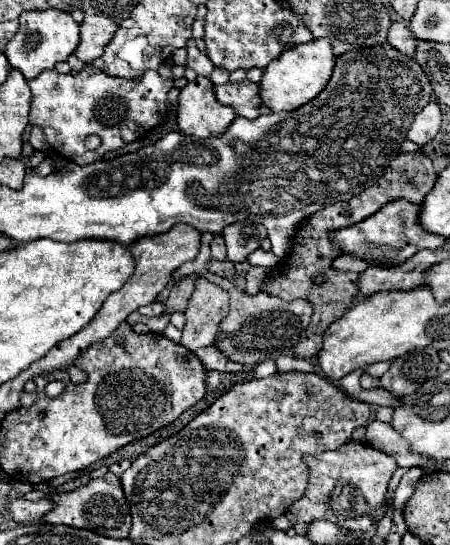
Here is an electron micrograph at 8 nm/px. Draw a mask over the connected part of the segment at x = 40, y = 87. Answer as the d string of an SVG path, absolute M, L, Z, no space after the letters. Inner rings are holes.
M87 64L77 74L59 74L57 70L43 70L31 82L31 124L37 124L45 132L47 144L63 158L77 164L91 164L101 160L105 152L117 150L141 134L151 130L165 116L165 98L173 88L173 80L163 78L155 70L147 70L137 80L119 76L107 76L95 66ZM97 134L101 146L97 150L85 148L85 138Z

